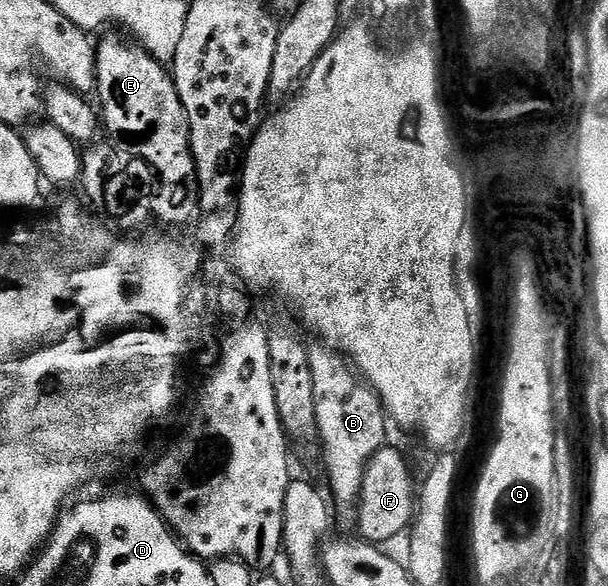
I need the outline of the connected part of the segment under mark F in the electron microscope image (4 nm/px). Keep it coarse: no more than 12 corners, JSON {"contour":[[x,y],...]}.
{"contour":[[388,444],[367,464],[359,530],[372,544],[412,525],[417,486]]}

